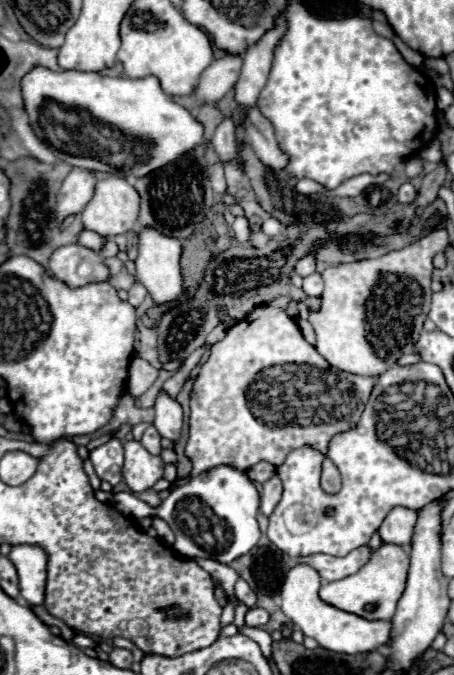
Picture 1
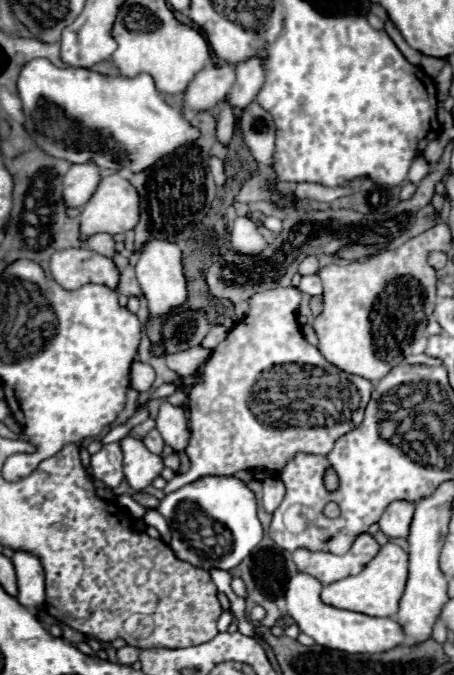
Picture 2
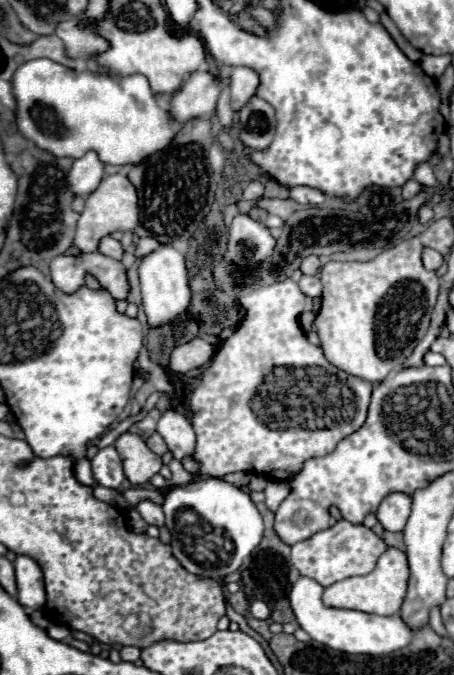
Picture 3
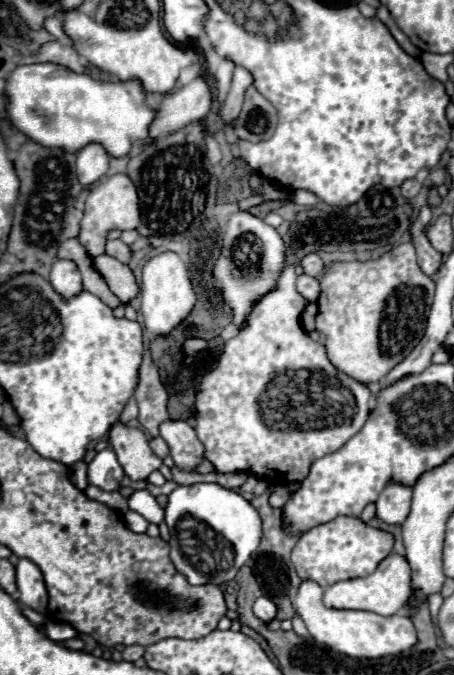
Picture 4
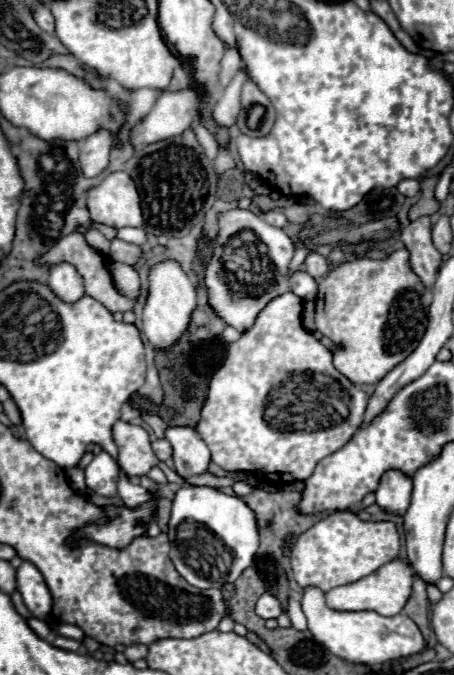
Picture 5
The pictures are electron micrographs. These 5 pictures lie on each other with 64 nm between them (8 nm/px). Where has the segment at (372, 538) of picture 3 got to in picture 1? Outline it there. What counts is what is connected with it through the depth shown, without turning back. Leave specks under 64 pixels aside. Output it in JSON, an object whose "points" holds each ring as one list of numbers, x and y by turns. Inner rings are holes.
{"points":[[364,544,364,548,354,548,348,556,344,558,336,558,330,554,316,554,316,556,300,556,300,560,306,560,308,566,312,566,322,580,326,582,334,582,334,580,342,580,350,574,356,574,372,556,372,548]]}

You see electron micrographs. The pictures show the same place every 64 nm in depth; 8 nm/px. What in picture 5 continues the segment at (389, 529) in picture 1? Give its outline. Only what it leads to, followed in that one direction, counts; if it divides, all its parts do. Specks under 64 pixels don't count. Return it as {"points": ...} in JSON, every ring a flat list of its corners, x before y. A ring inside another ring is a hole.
{"points":[[388,470,376,488,376,502,394,514,404,514,410,504,412,478,400,470]]}

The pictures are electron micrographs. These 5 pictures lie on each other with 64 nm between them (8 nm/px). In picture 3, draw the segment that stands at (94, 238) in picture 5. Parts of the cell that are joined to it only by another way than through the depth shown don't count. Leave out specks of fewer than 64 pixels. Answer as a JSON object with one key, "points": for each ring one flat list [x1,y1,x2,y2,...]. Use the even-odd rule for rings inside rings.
{"points":[[112,174,112,176,104,178,100,182,100,186,86,198,84,212,78,220,78,230,76,230,74,244,82,252,96,252,100,238,112,234,116,230,120,230,120,232,134,230,136,224,138,224,138,214,140,214,140,210,138,210,136,188,132,186,132,182,124,174]]}

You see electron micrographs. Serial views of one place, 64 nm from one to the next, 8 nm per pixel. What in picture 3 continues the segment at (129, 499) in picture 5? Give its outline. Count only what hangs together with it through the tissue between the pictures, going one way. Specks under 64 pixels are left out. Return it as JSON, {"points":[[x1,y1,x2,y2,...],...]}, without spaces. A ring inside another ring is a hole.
{"points":[[140,500,134,510,148,522,148,524,154,524,154,526,162,526,164,524,164,512,162,512,162,506,150,502,150,500]]}

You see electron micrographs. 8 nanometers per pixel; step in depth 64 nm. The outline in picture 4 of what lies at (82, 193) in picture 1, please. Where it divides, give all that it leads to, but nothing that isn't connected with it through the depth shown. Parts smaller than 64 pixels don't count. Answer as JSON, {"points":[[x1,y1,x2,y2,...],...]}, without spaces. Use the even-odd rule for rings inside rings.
{"points":[[86,144,78,152,78,160,76,160,80,182,86,186,96,182,100,176,106,174,108,162,110,162,110,156,108,152,104,152,102,144]]}

